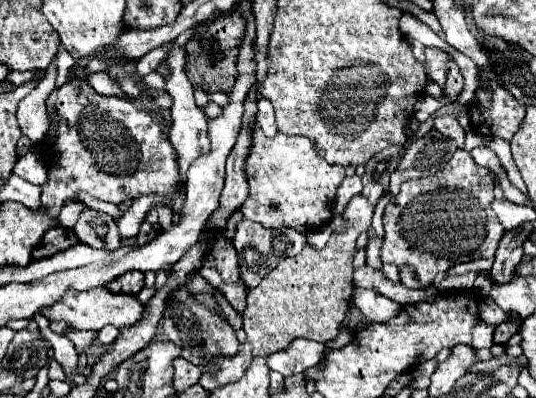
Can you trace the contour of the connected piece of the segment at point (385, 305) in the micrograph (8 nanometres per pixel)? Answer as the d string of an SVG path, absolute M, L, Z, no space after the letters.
M355 288L353 304L361 310L361 314L369 322L389 322L391 318L395 318L401 312L397 302L381 294L375 294L373 290L367 290L367 288Z

